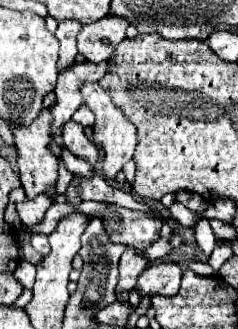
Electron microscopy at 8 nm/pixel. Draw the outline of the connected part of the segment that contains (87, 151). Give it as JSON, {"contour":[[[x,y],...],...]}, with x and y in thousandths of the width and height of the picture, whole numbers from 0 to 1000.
{"contour":[[[290,362],[290,374],[265,380],[265,441],[307,465],[307,471],[332,471],[332,477],[357,477],[374,483],[382,495],[408,489],[416,477],[416,459],[399,447],[399,435],[382,435],[357,404],[349,404],[349,386],[332,374],[315,374],[307,362]]]}

